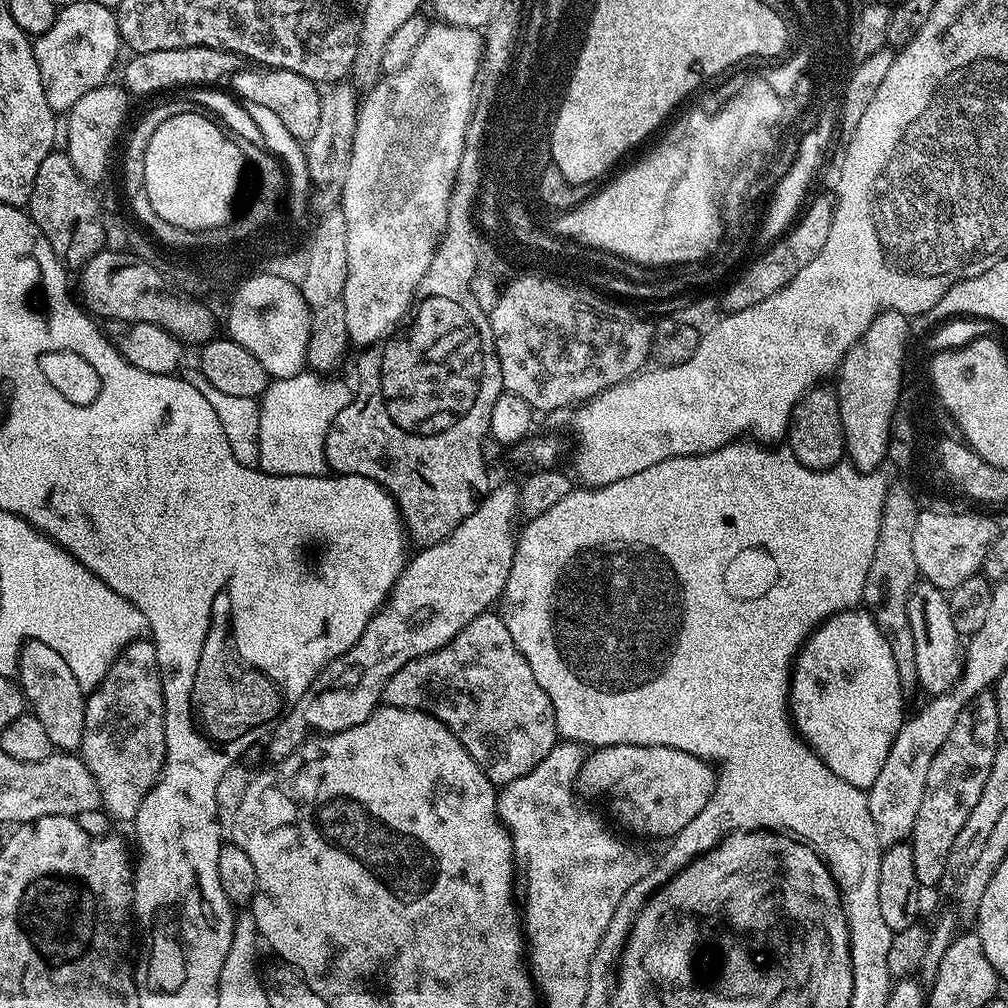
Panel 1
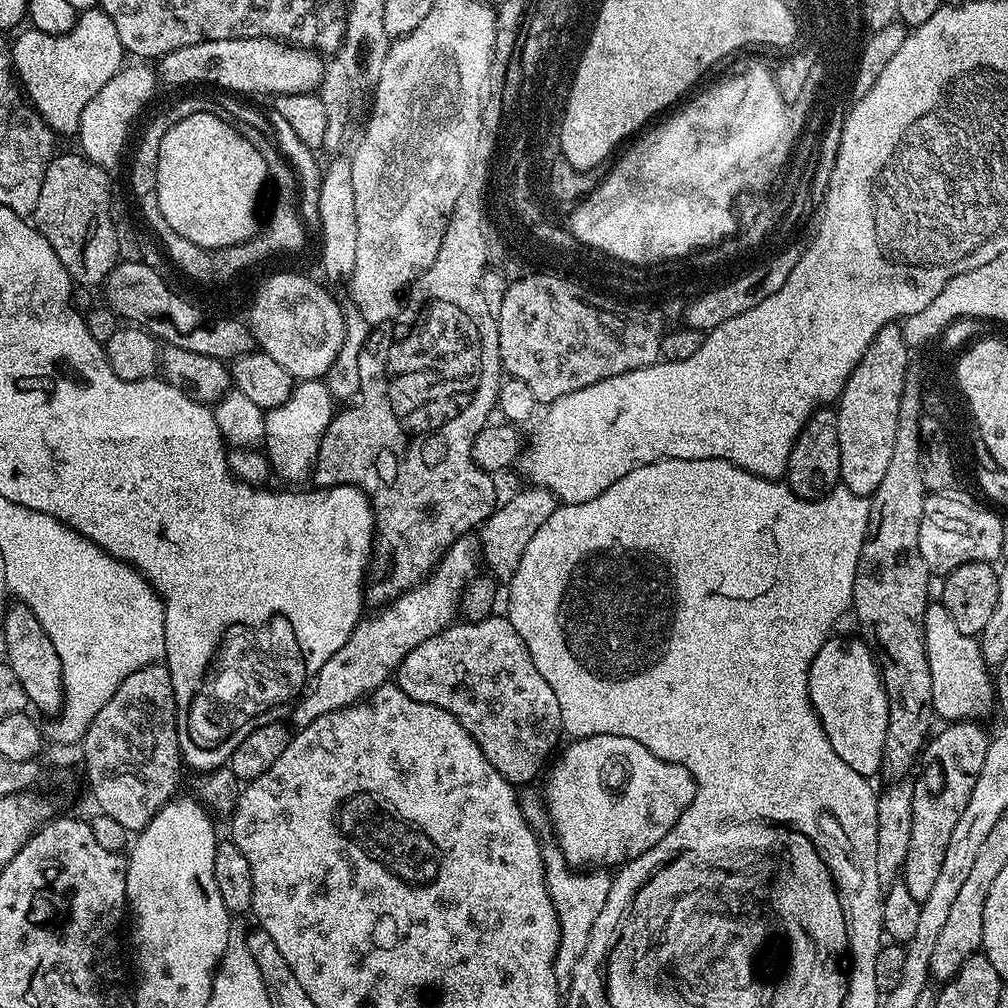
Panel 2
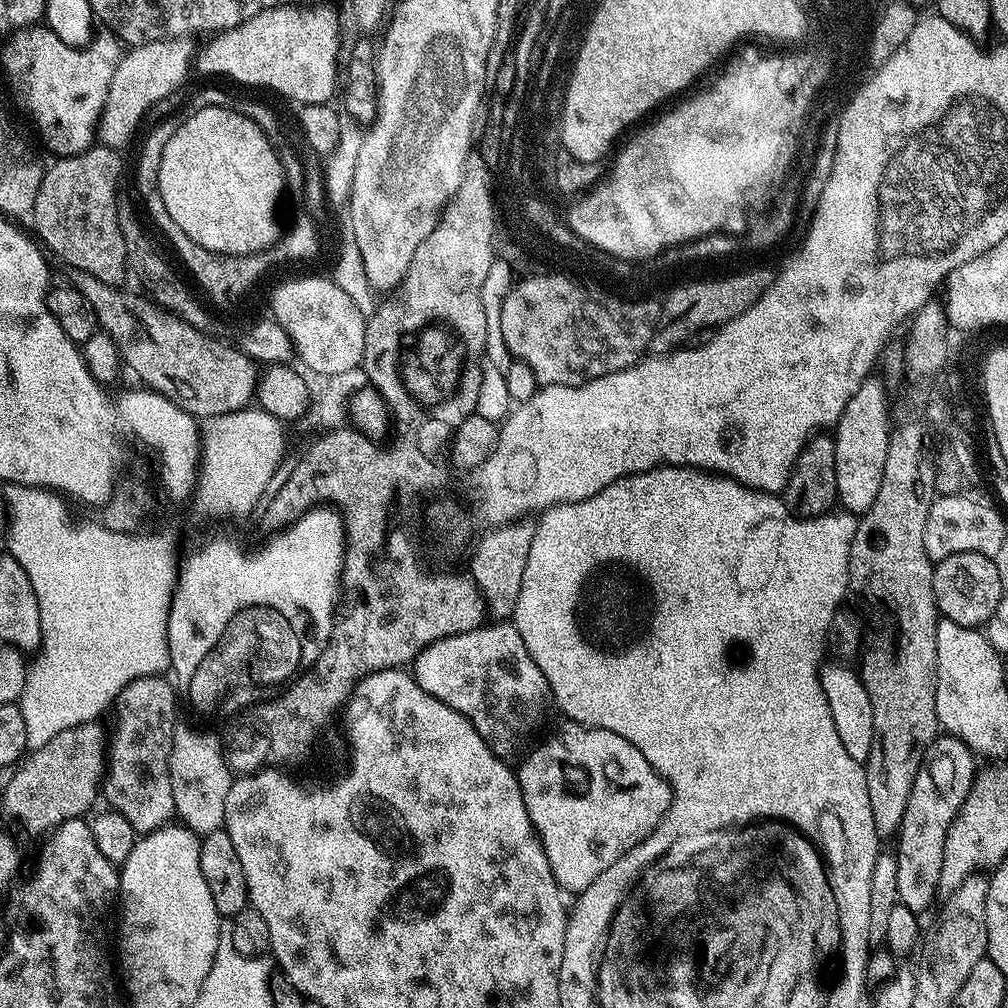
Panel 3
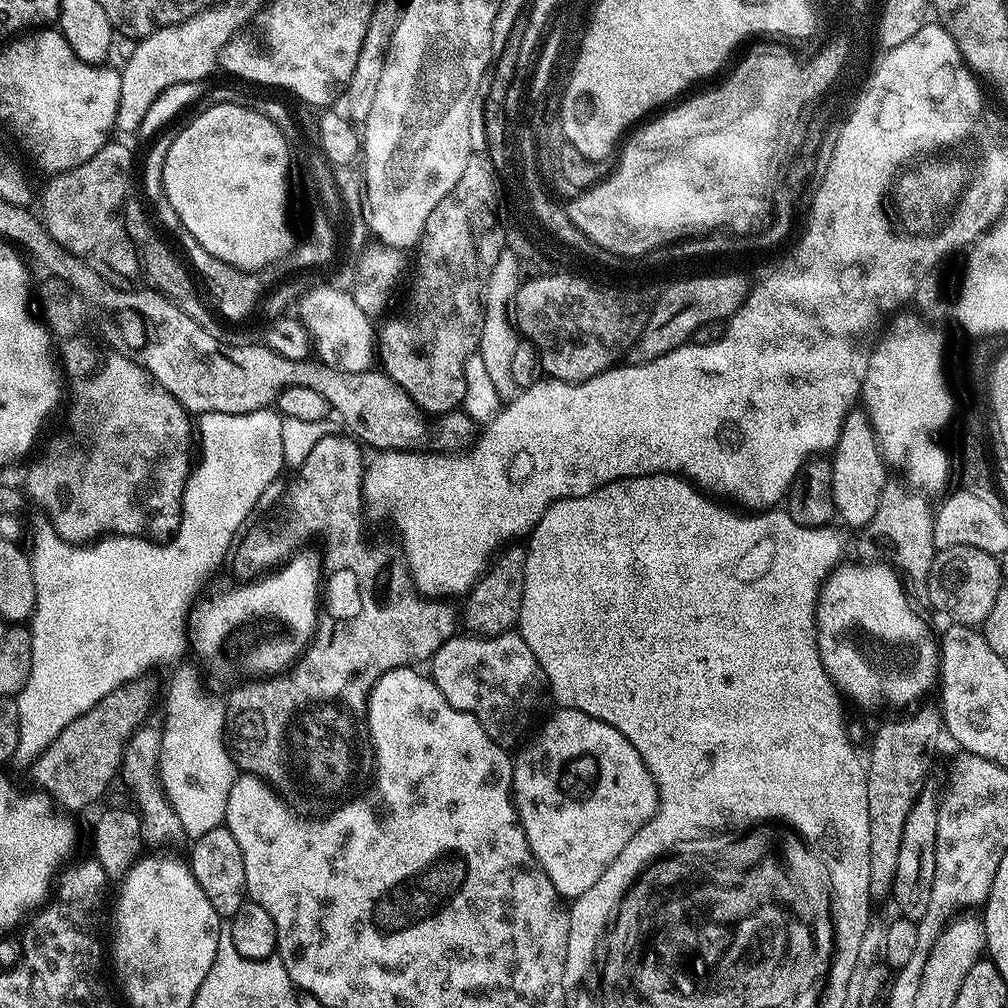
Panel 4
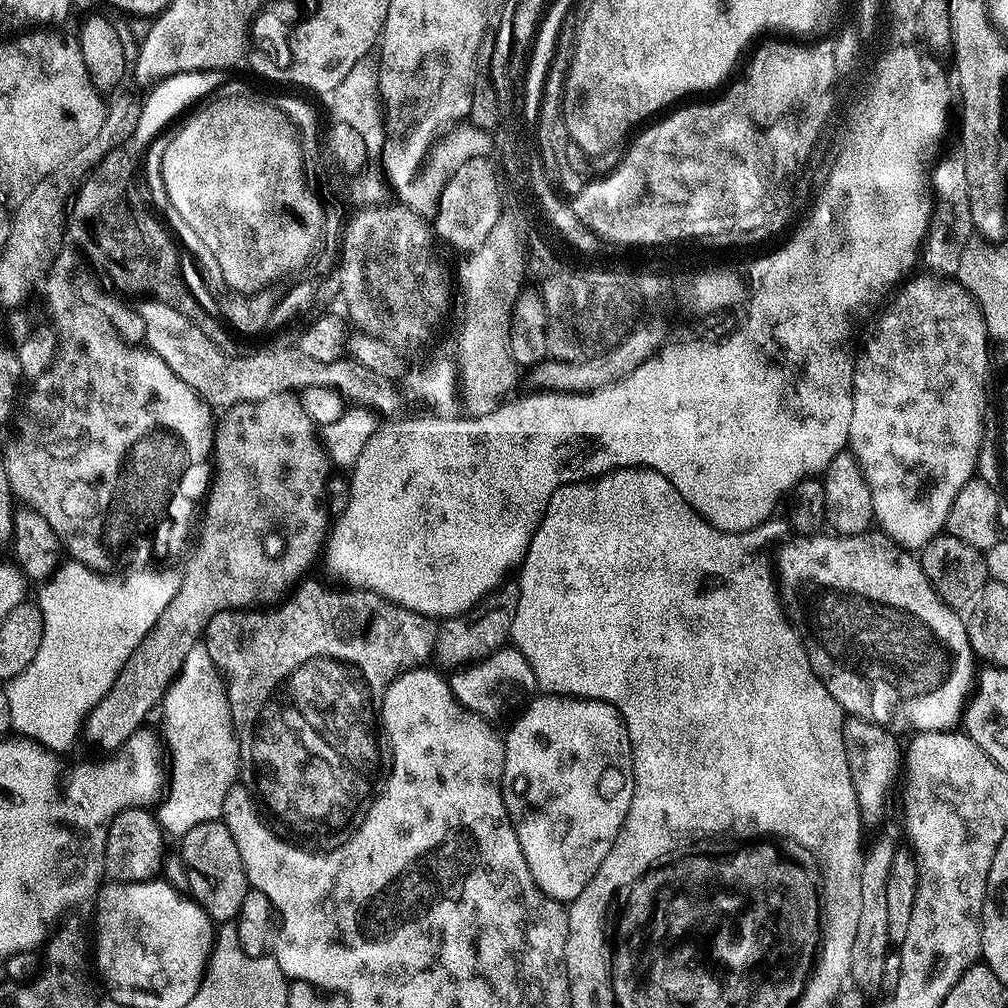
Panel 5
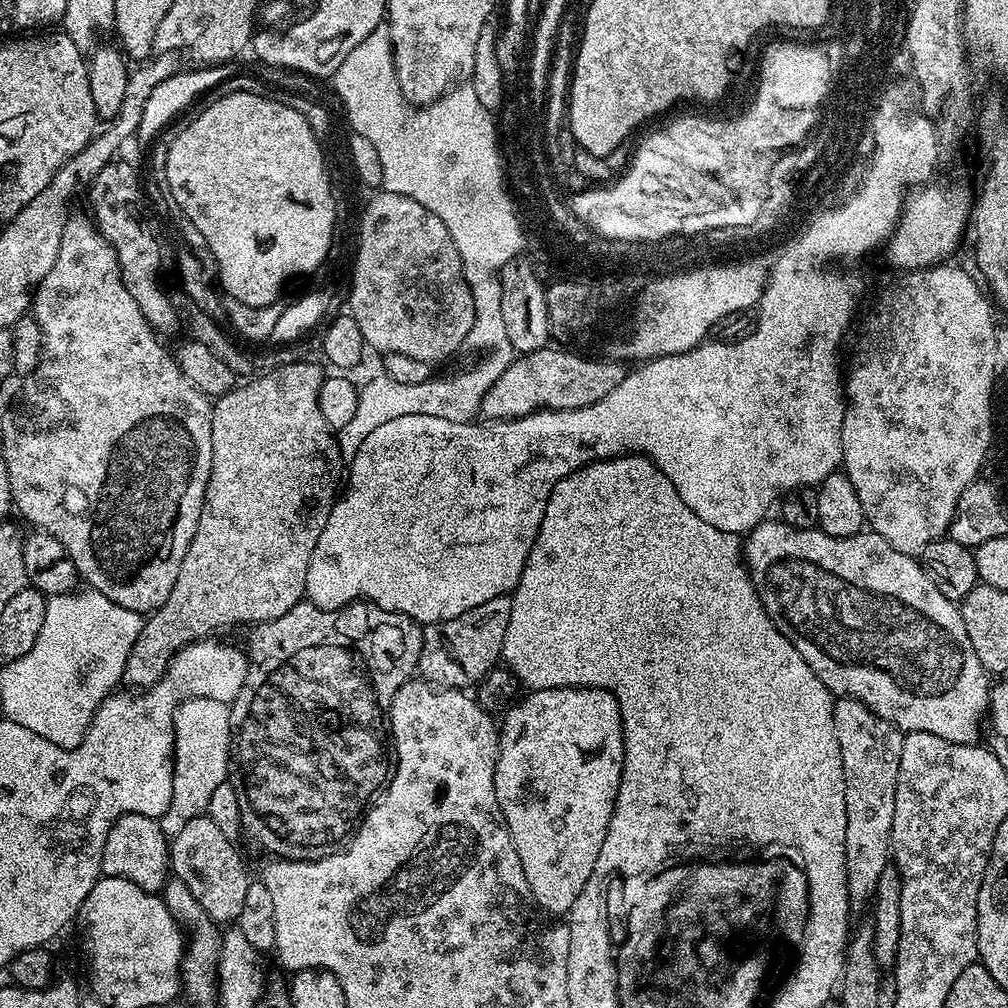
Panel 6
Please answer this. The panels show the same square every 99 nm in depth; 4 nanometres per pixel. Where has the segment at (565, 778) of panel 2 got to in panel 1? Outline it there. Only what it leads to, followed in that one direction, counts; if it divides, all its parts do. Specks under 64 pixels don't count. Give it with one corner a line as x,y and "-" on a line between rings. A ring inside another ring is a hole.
607,744
604,748
589,751
585,755
584,765
580,767
578,792
581,797
605,800
613,818
620,820
621,826
629,828
636,836
671,838
677,836
686,822
702,814
702,806
710,802
716,789
717,775
717,769
709,761
682,750
641,744

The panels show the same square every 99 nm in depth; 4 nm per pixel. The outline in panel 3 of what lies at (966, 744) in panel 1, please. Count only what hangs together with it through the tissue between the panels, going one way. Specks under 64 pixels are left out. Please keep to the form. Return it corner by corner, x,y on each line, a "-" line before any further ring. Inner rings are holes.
937,735
924,755
914,786
910,790
910,802
906,802
906,814
895,837
894,859
898,866
898,901
910,911
923,914
938,896
942,874
942,854
946,834
954,818
970,794
972,781
978,771
977,757
956,736

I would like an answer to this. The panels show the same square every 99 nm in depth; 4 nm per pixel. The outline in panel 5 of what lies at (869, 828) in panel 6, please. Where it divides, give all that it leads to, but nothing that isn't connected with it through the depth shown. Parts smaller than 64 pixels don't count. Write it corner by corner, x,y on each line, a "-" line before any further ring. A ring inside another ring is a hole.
848,718
844,721
846,762
850,766
850,778
854,782
854,794
858,794
860,818
865,825
872,824
884,810
888,790
896,778
901,751
896,746
897,737
869,720
-
900,756
900,758
899,758

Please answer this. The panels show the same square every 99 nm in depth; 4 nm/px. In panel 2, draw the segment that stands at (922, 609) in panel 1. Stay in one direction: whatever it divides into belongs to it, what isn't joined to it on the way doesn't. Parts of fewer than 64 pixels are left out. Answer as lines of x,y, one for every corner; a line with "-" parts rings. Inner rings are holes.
940,602
929,603
924,615
924,640
928,643
928,661
930,662
930,674
932,675
932,711
944,722
959,722
972,720
984,716
994,708
994,676
990,671
990,665
985,660
980,641
975,636
962,634
958,626
952,621
950,614

